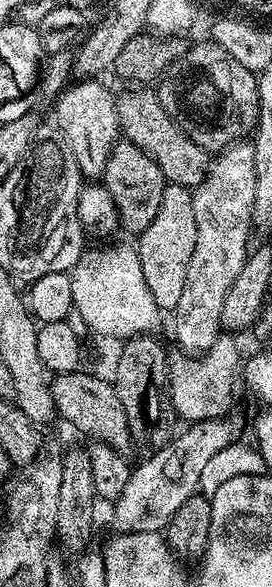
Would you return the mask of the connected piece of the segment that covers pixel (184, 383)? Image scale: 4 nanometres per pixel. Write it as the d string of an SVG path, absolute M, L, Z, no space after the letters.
M228 334L221 335L216 344L191 364L191 359L177 354L171 357L167 365L168 383L166 396L177 414L186 419L187 423L227 417L234 402L232 387L238 384L238 373L242 368L240 348Z

